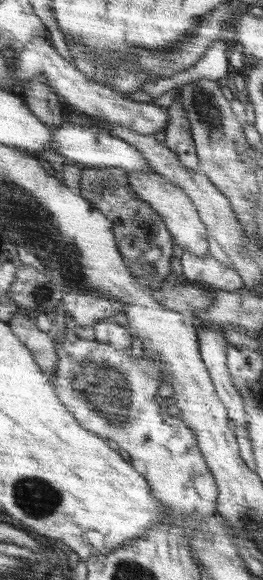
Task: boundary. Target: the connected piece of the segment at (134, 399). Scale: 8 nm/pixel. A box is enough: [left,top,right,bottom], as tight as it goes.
[47,338,219,519]

